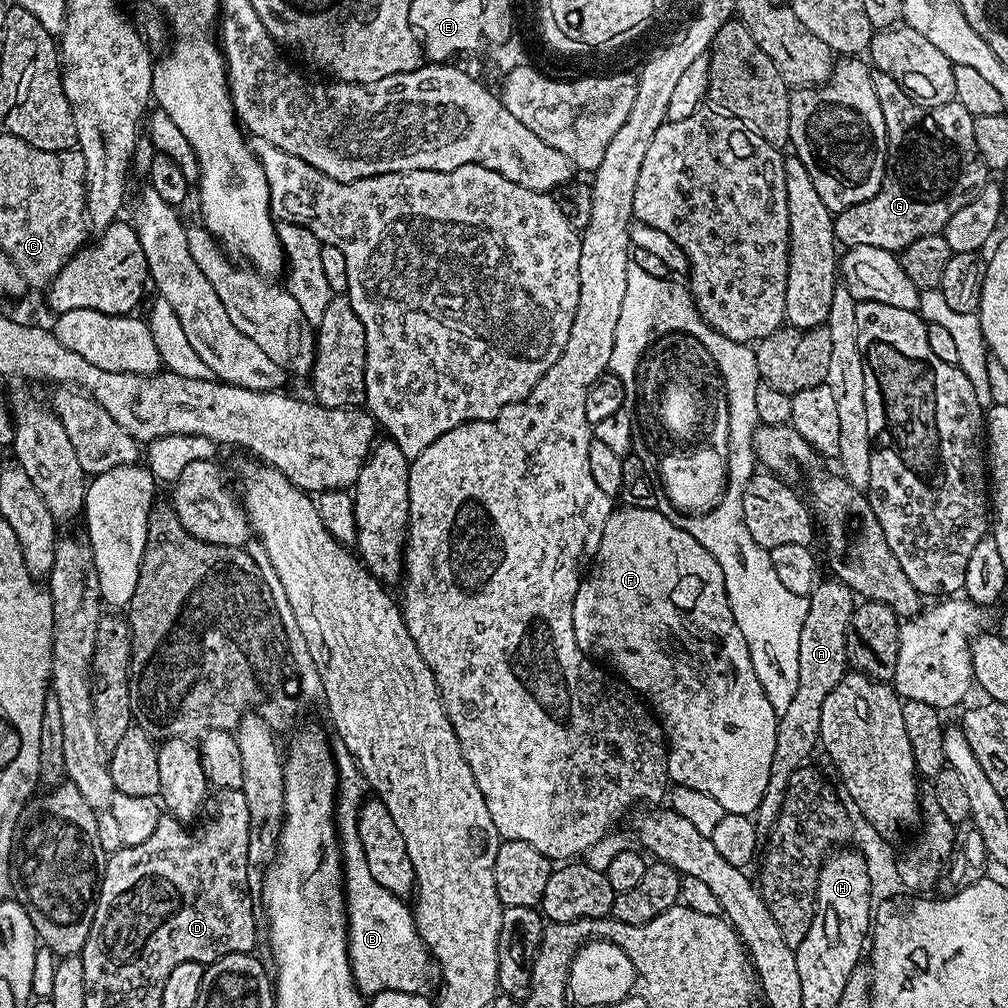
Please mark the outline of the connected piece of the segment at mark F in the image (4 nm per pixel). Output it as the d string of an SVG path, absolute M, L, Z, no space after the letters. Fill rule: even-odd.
M617 507L606 522L606 530L602 534L594 567L587 573L586 578L580 581L580 589L574 598L572 621L574 638L584 655L595 658L614 670L619 679L646 701L649 709L660 721L668 749L669 781L676 786L690 786L690 790L702 790L702 794L710 794L710 798L715 798L721 804L724 813L752 816L762 802L762 794L766 794L766 782L770 782L770 762L774 758L778 714L774 706L770 706L770 698L766 698L766 690L762 690L758 674L754 674L754 662L750 662L750 650L746 646L746 638L742 630L738 630L738 622L734 622L734 614L730 610L724 585L722 566L718 566L716 559L705 548L698 546L698 542L694 542L694 538L686 534L686 530L674 526L670 518L666 518L655 508Z

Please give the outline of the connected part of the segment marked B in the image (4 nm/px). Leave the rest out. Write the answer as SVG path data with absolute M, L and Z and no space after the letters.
M337 743L334 748L334 759L338 773L338 795L336 798L336 826L338 839L342 845L344 861L344 898L348 906L348 962L352 968L352 980L365 997L371 998L378 992L398 990L406 994L424 994L429 990L428 983L434 980L434 961L432 953L422 942L416 929L416 918L411 907L403 899L395 896L382 882L377 882L370 874L370 865L366 863L366 854L358 834L358 818L361 804L366 799L366 781L356 760L346 750L346 746Z

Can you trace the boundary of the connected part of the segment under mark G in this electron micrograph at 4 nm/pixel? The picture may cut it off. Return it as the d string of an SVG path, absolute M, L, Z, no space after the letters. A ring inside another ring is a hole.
M873 71L872 81L886 122L888 157L884 160L882 186L874 198L835 213L832 225L837 245L845 249L878 246L878 250L899 254L910 246L910 242L918 242L918 238L941 235L950 218L983 190L984 184L990 180L990 169L978 154L978 142L974 142L974 118L966 106L956 99L933 108L922 106L898 86L890 74Z

